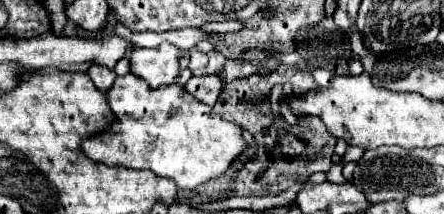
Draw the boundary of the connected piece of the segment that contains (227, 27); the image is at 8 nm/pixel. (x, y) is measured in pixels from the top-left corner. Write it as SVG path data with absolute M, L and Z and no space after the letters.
M229 20L225 22L212 22L201 26L205 32L215 32L220 34L226 34L230 32L236 32L243 28L243 22L239 20Z

